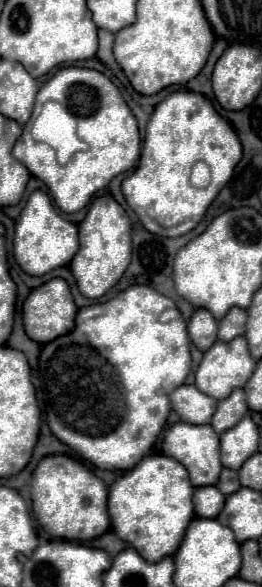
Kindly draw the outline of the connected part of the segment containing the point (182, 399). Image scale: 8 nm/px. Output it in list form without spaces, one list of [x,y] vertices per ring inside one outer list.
[[[186,384],[178,386],[172,392],[170,400],[176,414],[190,424],[208,424],[214,414],[214,406],[218,404],[208,394],[202,394],[196,386],[186,386]]]

